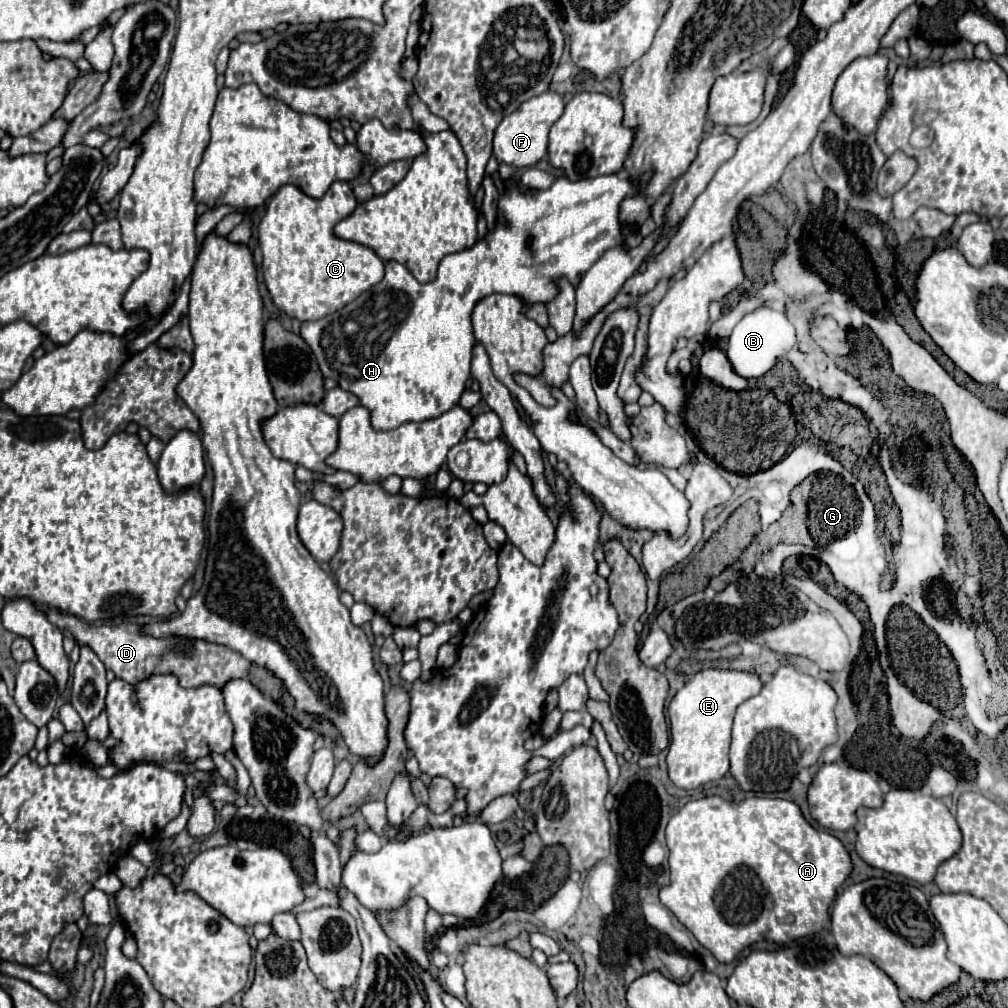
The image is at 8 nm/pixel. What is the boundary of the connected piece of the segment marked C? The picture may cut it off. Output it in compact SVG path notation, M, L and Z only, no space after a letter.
M336 181L320 199L312 199L296 185L284 185L270 199L258 225L264 282L272 301L288 317L300 321L322 319L384 277L384 261L370 249L334 235L334 225L352 215L358 201L348 181Z

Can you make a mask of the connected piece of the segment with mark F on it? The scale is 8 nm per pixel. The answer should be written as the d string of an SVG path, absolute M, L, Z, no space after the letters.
M544 91L538 97L524 101L512 115L504 117L494 135L494 157L498 163L512 167L532 167L548 153L548 131L552 123L562 115L564 99L556 91Z

